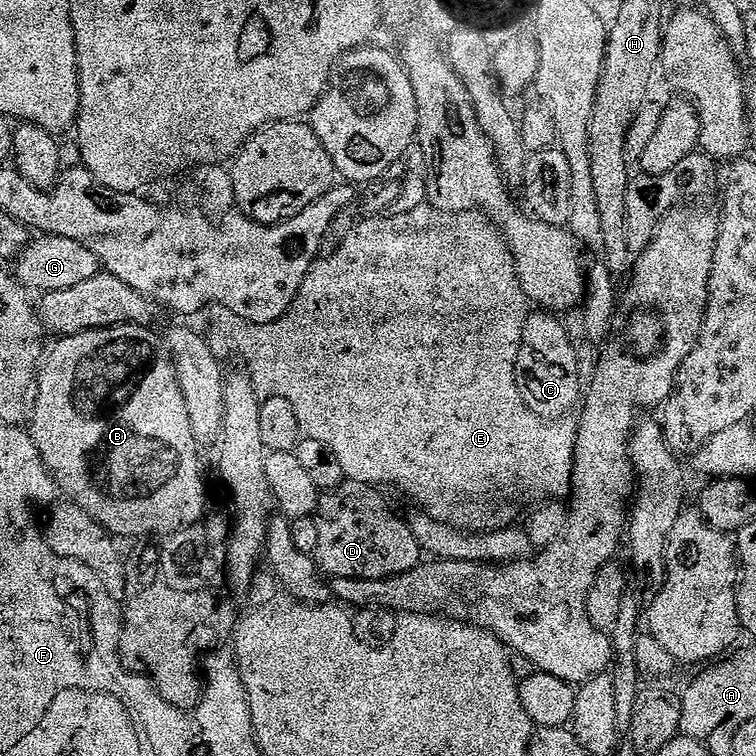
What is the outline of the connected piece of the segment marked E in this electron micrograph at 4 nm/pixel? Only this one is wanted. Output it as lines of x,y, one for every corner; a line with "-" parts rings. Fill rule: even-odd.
429,203
418,206
418,210
414,210
410,214
402,214
401,216
389,216
385,214
364,218
361,221
361,224
337,246
336,253
333,256
326,257
327,255
325,255
313,267
312,271
306,274
306,278
302,282
302,286
298,290
298,294
294,298
290,310
282,318
278,318
269,324
251,324
235,316
234,310
219,306
213,307
210,312
212,317
208,320
208,328
206,327
210,350
222,362
228,362
231,356
237,356
238,359
244,360
245,365
243,364
243,367
248,375
252,377
252,384
261,397
286,398
290,402
290,406
294,406
294,414
298,414
298,426
301,433
307,438
314,438
318,442
325,444
325,446
330,446
330,450
334,450
334,455
342,462
342,470
348,480
357,480
363,484
371,484
373,486
385,486
384,484
389,484
392,488
401,488
410,499
417,500
420,503
417,505
419,505
422,511
438,522
446,522
450,526
461,528
464,532
497,532
500,528
513,527
519,521
516,519
520,515
523,517
533,506
539,506
545,502
567,501
572,494
572,475
575,473
576,466
576,431
578,424
572,418
561,418
557,421
543,420
541,416
534,414
534,410
530,410
530,406
526,406
526,402
522,398
520,387
516,381
516,363
518,362
518,350
522,346
524,327
530,315
530,301
522,290
520,279
518,278
518,270
514,266
514,258
510,254
508,244
504,241
504,235
501,234
500,229
483,214
462,212
455,216
447,216
445,212
439,212
437,208
432,207

